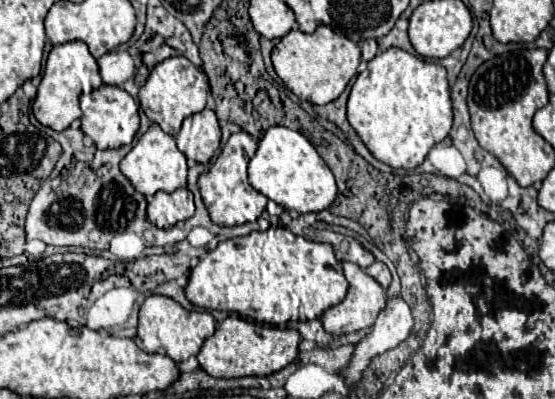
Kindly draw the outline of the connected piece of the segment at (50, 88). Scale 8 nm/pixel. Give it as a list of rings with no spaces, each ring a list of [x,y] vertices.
[[[66,42],[66,44],[54,46],[48,54],[44,76],[38,86],[38,96],[34,98],[34,104],[32,104],[32,112],[34,112],[36,120],[42,126],[48,126],[56,132],[66,130],[76,118],[82,116],[80,104],[78,104],[78,98],[82,94],[82,82],[78,78],[78,68],[86,66],[86,64],[80,64],[80,60],[68,60],[68,58],[92,58],[92,54],[90,54],[88,46],[82,42]]]

